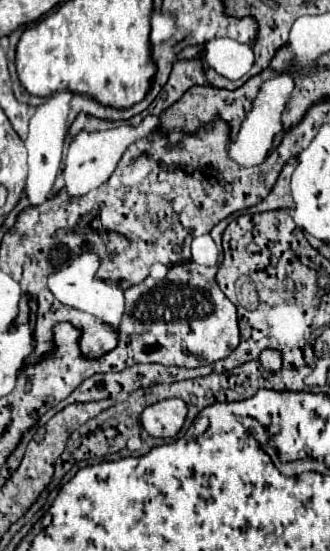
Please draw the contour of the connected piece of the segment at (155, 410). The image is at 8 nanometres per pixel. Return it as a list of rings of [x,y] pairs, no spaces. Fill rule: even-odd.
[[[163,399],[141,413],[141,425],[151,437],[169,439],[181,431],[185,417],[187,405],[181,399]]]

